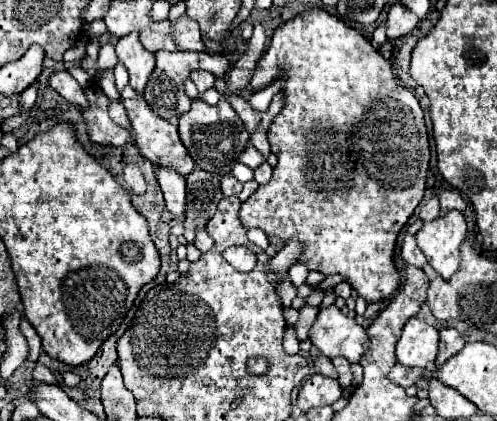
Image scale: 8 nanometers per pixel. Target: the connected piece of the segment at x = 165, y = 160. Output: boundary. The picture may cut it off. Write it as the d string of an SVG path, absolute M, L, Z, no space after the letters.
M138 96L137 99L124 99L123 106L127 110L127 116L131 120L131 130L133 130L133 136L135 136L135 142L137 142L137 148L139 152L151 160L155 166L171 166L175 168L179 174L187 176L193 168L195 168L195 162L193 158L189 156L187 148L181 144L181 138L179 138L179 132L177 132L177 126L169 124L167 120L155 116L149 108L142 96Z

